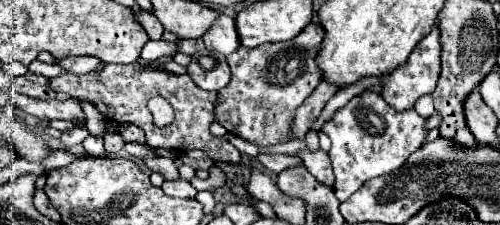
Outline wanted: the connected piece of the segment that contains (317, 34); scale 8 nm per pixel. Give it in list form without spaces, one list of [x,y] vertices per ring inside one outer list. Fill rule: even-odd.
[[[308,24],[296,38],[286,42],[274,42],[248,50],[240,46],[234,54],[226,56],[232,70],[230,84],[218,92],[214,106],[216,122],[230,134],[236,134],[258,146],[272,146],[288,142],[288,130],[292,128],[292,114],[320,84],[322,72],[316,64],[316,52],[324,38],[320,24]]]

